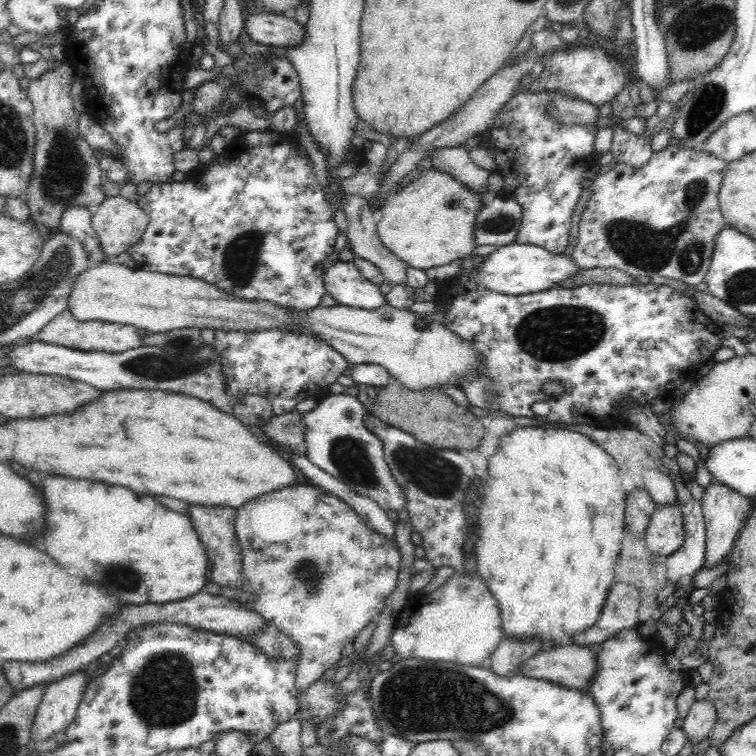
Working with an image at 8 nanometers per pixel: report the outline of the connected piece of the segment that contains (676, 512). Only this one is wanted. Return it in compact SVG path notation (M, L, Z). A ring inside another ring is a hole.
M678 506L657 507L645 532L648 550L659 558L674 554L685 539L683 514Z

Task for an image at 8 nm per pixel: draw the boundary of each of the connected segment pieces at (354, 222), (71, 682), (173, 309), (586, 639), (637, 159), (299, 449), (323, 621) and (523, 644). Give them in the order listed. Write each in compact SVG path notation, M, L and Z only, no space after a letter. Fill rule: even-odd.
M347 195L343 211L348 219L347 238L355 256L378 267L385 282L390 285L406 285L406 263L378 239L375 227L377 215L368 209L368 201L358 195Z
M78 671L49 683L31 726L30 740L33 744L47 741L71 724L91 677L93 674Z
M103 261L81 272L75 280L71 290L67 309L80 322L102 321L114 324L127 324L136 328L144 328L148 333L168 332L180 325L190 328L206 329L226 332L288 329L300 333L312 333L321 342L336 350L351 366L358 364L376 364L395 377L410 391L440 390L442 387L462 389L462 384L474 376L480 376L484 370L484 355L476 351L476 347L464 341L458 334L454 334L448 327L427 320L424 314L397 309L386 305L379 309L364 310L336 304L332 306L314 306L308 310L294 310L288 306L280 306L267 300L248 300L238 298L220 290L212 283L204 282L199 278L179 277L169 274L148 272L138 268L130 268L117 262Z
M613 584L608 591L599 621L590 630L576 635L571 644L597 647L624 630L637 630L641 624L638 620L640 602L641 596L636 587Z
M613 125L613 144L611 152L615 161L639 169L655 154L650 138L636 135L621 126Z
M294 410L290 413L275 415L269 424L257 432L260 436L270 436L272 440L276 440L278 444L293 450L293 452L305 455L307 453L305 426L304 413Z
M292 486L292 488L284 488L276 492L260 495L240 508L234 509L236 518L234 518L234 532L241 548L243 558L243 581L242 586L235 592L235 598L240 606L247 607L260 613L260 616L266 618L266 621L279 629L284 634L296 641L300 649L299 661L295 672L294 686L298 690L298 694L303 693L308 687L320 680L320 676L334 666L341 659L342 650L348 642L352 643L358 633L365 629L369 623L375 622L377 616L384 610L388 597L396 588L401 568L401 554L394 538L384 536L381 532L371 530L363 519L356 514L351 506L344 503L334 495L328 495L322 492L318 487L310 486Z
M502 637L496 650L489 656L488 669L500 677L518 674L521 666L540 651L540 641L520 641Z

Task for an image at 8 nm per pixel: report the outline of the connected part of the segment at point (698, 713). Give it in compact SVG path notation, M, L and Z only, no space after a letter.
M706 699L705 701L695 701L691 706L688 715L683 718L683 733L686 740L692 743L692 746L702 742L702 740L708 738L710 731L713 729L714 723L716 722L716 709L714 705Z

